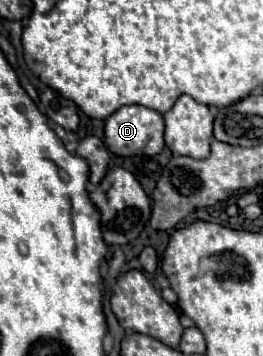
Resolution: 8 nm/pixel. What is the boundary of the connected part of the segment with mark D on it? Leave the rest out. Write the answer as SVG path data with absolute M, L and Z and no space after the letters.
M121 106L105 120L105 144L117 156L155 156L165 148L163 116L145 106Z

